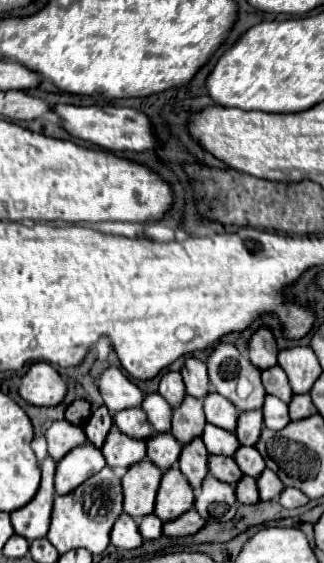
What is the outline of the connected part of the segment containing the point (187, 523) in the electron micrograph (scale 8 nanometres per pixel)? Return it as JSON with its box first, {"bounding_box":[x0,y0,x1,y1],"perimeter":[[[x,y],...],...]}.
{"bounding_box":[163,508,205,538],"perimeter":[[[191,508],[183,516],[179,516],[179,520],[163,524],[163,534],[165,536],[171,536],[171,538],[177,538],[177,536],[193,536],[203,526],[205,526],[205,520]]]}

